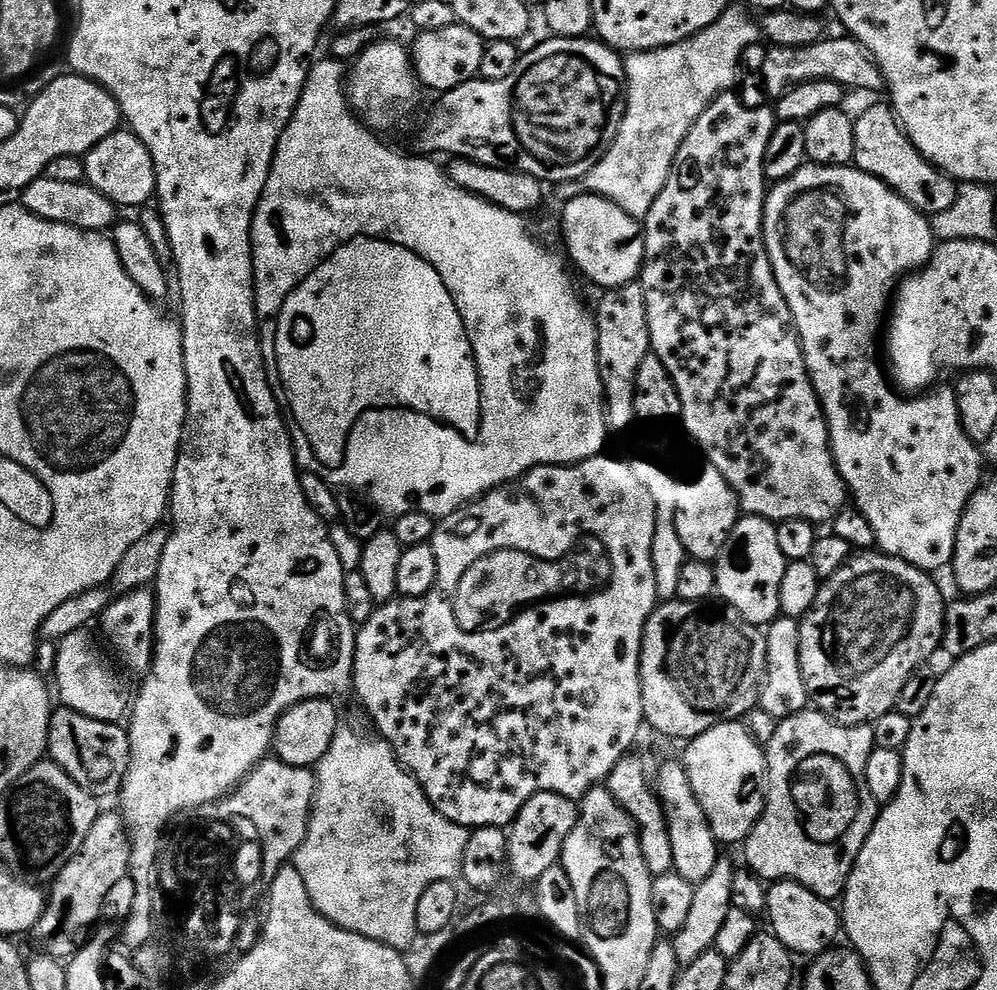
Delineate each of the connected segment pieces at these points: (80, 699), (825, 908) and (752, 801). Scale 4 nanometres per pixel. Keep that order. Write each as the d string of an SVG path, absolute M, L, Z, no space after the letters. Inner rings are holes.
M88 628L74 630L74 634L66 634L58 642L60 649L56 659L54 688L63 707L98 722L120 724L130 712L130 692L128 696L128 688L124 685L123 678L116 673L117 665L106 655L101 641L96 641L90 633Z
M777 880L768 888L764 903L766 917L772 925L770 931L797 957L811 958L827 952L842 936L842 916L835 903L824 900L818 894L806 890L793 880Z
M740 722L716 724L710 730L706 730L706 734L695 736L693 740L687 741L685 748L688 749L685 750L684 757L682 757L684 773L688 776L690 786L698 798L700 808L708 820L714 838L721 845L743 845L764 809L764 793L766 791L765 749L758 742L754 742L754 738L750 738L750 734Z

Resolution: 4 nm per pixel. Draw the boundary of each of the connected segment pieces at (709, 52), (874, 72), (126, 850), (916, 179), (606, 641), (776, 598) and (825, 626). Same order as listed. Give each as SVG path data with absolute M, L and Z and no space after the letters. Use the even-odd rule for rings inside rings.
M729 6L726 11L717 18L714 23L710 26L706 26L706 30L702 30L698 35L686 38L682 42L677 44L671 44L665 48L649 48L646 52L633 52L624 61L624 69L626 70L626 78L628 79L628 87L626 89L628 94L628 101L624 103L624 117L620 123L620 129L618 134L614 138L614 142L610 146L610 150L605 154L600 161L598 166L594 166L584 175L582 184L579 180L570 180L566 184L555 185L554 192L558 198L557 201L563 202L565 200L571 200L573 196L581 195L582 188L585 193L594 196L605 196L610 202L614 202L618 206L622 206L622 210L626 210L626 214L630 214L635 220L644 221L650 214L650 206L654 206L654 198L658 198L658 194L662 194L662 190L666 186L666 182L670 178L670 170L674 166L674 158L678 154L678 150L682 146L682 142L686 138L686 134L694 126L694 122L698 122L698 118L704 113L708 107L711 106L713 100L716 97L722 95L724 92L735 89L736 86L736 71L740 68L740 59L744 56L744 48L748 48L757 39L761 39L762 33L760 25L755 19L751 20L747 16L749 13L745 11L743 7L736 8L736 6Z
M839 35L833 40L825 38L805 48L769 47L767 49L769 52L765 54L764 61L760 64L760 76L764 79L765 90L772 95L772 98L779 98L795 84L811 80L833 80L846 90L856 89L883 93L886 85L878 62L851 36Z
M116 810L101 811L94 826L90 826L90 834L86 834L86 842L82 842L78 854L74 854L74 858L70 858L56 879L51 881L44 913L30 933L41 953L48 953L64 962L89 943L88 931L97 927L96 919L101 919L106 894L110 894L110 886L122 882L122 878L129 875L131 857L132 842L128 839L128 825L123 815Z
M881 102L869 108L854 123L854 164L861 172L878 178L923 216L930 218L934 214L942 214L942 210L948 210L954 204L957 181L938 170L912 145L896 113L887 103Z
M609 454L591 456L589 460L581 460L578 464L567 466L541 466L531 468L524 473L519 480L514 480L510 484L493 488L484 493L483 496L467 503L463 508L456 509L450 515L443 517L436 525L436 533L430 541L434 550L434 558L438 562L438 578L434 586L424 596L405 596L388 601L386 604L379 605L376 612L370 618L370 622L359 625L356 633L356 653L354 654L354 666L352 667L352 688L356 696L368 708L380 708L380 732L379 735L392 747L392 753L396 759L407 768L408 773L418 781L426 798L440 813L450 822L458 826L475 830L477 828L503 828L507 829L515 820L516 815L534 798L534 794L539 792L553 792L562 794L566 798L577 802L584 799L584 795L601 782L607 781L610 770L624 756L633 751L632 743L640 736L640 727L645 727L644 707L642 706L642 690L640 689L640 644L644 641L644 626L653 612L658 607L658 597L656 594L656 583L654 582L654 558L652 557L652 547L654 546L654 502L650 494L646 494L646 489L634 478L631 463L623 464L620 460L615 460Z
M741 515L714 561L719 599L727 607L738 610L746 622L757 626L771 624L781 615L782 574L786 574L789 563L778 546L776 524L760 516Z
M864 550L823 581L814 606L800 620L800 665L811 707L838 724L871 724L893 711L906 678L929 663L944 638L946 599L933 577L879 550Z

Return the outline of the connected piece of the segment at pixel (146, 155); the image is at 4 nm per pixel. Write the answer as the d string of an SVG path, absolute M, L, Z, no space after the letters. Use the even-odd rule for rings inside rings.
M117 130L102 138L102 142L98 142L98 146L91 148L88 155L83 157L83 162L86 183L106 194L106 198L110 198L121 209L139 209L155 197L156 163L152 161L148 146L131 130Z

